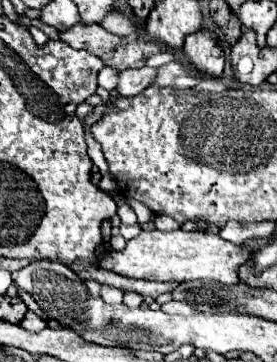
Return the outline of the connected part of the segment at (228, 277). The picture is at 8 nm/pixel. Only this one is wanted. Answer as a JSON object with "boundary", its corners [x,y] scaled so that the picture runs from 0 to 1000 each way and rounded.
{"boundary":[[[653,630],[632,641],[509,641],[495,657],[466,663],[451,691],[408,696],[401,707],[372,707],[321,718],[329,732],[408,746],[458,768],[516,768],[516,773],[560,773],[560,779],[668,779],[668,773],[776,773],[798,785],[848,785],[856,740],[913,713],[892,685],[870,685],[856,674],[798,663],[783,646],[733,646],[718,635],[704,641],[661,641]]]}

